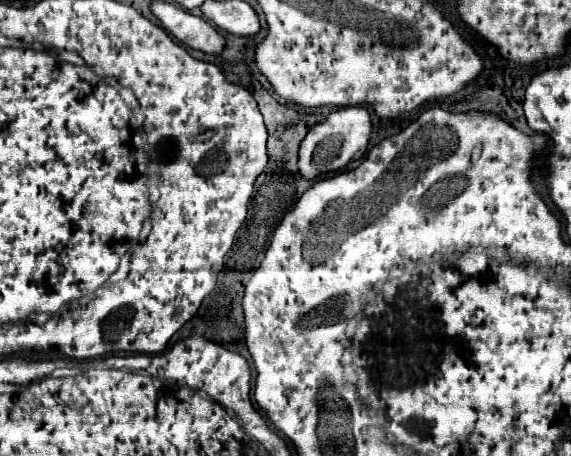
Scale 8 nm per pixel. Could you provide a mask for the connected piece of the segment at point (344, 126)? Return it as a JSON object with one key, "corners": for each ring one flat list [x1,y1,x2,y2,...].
{"corners":[[342,107,332,111,324,123,316,123,308,135,304,137,302,145,300,145,300,173,306,179,316,179,320,173,328,173,328,171,336,171,346,167,350,161,358,161,364,157,366,147,368,147,368,139,372,133,372,119,370,119,370,111,368,107]]}

